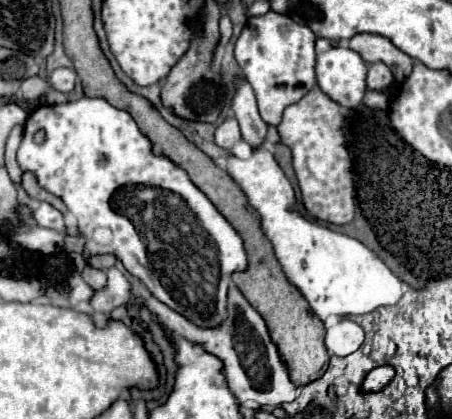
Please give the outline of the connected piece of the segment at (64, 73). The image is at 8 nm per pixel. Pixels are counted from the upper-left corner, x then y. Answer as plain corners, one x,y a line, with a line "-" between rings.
57,68
51,72
49,76
49,84
59,90
59,92
71,92
75,88
75,80
77,80
77,72
71,68

